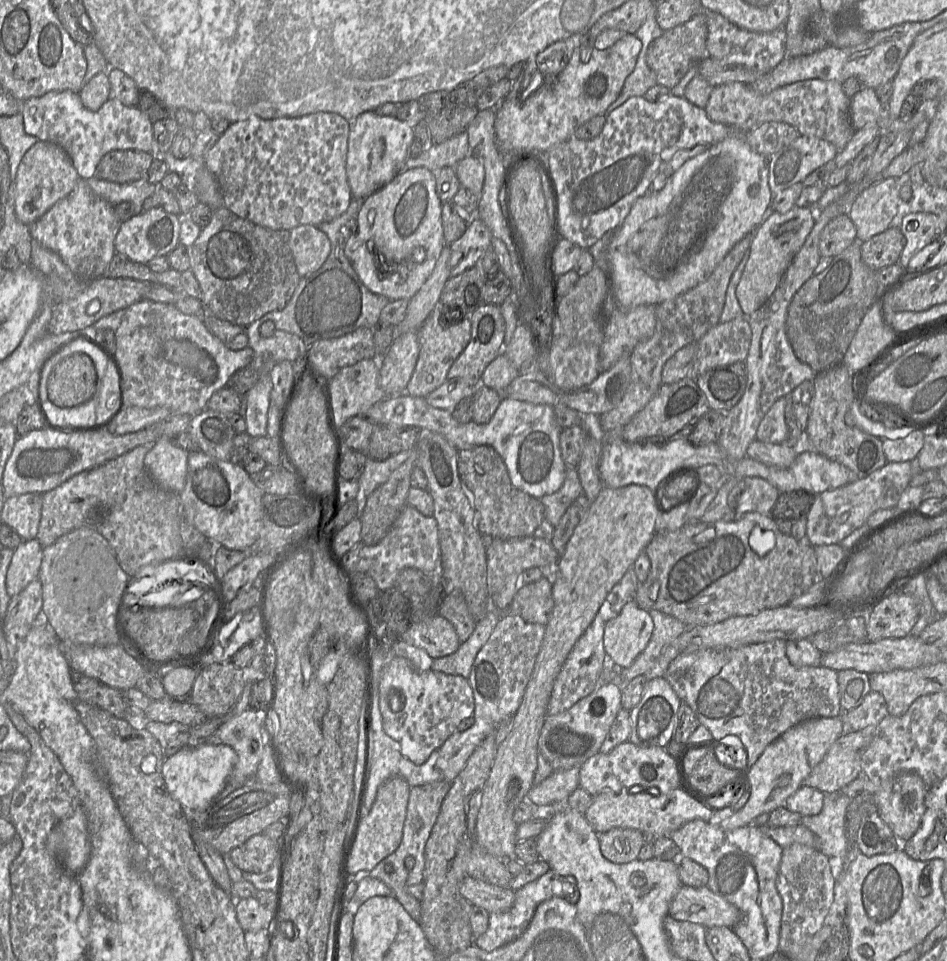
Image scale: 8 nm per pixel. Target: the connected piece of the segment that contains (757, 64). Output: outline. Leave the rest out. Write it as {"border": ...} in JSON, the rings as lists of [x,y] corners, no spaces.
{"border":[[[704,11],[704,15],[708,30],[706,41],[708,58],[744,66],[758,73],[768,73],[788,57],[785,26],[771,32],[752,32],[738,27],[718,13]]]}

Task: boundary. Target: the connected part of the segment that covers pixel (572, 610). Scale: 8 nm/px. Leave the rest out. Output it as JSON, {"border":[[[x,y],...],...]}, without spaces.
{"border":[[[637,484],[620,488],[605,487],[598,498],[589,504],[585,517],[576,527],[564,552],[560,555],[556,567],[552,573],[548,573],[553,584],[554,609],[545,628],[544,640],[522,702],[512,717],[510,732],[498,745],[493,765],[480,797],[476,817],[475,843],[499,859],[506,861],[514,857],[515,845],[518,841],[516,836],[518,824],[513,818],[514,811],[535,785],[538,741],[542,726],[548,716],[548,705],[555,680],[576,642],[593,622],[609,592],[632,568],[636,559],[644,552],[659,530],[661,512],[656,493],[648,487]]]}

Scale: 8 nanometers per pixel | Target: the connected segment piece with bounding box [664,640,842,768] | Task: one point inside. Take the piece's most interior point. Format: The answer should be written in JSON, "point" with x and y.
{"point":[753,694]}

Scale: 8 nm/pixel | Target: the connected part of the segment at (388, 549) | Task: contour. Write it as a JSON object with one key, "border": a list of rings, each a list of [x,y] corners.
{"border":[[[406,505],[386,536],[376,545],[365,545],[359,553],[356,570],[371,576],[379,591],[396,587],[398,574],[405,568],[416,568],[427,574],[440,572],[438,525],[434,516],[424,516],[415,507]]]}

